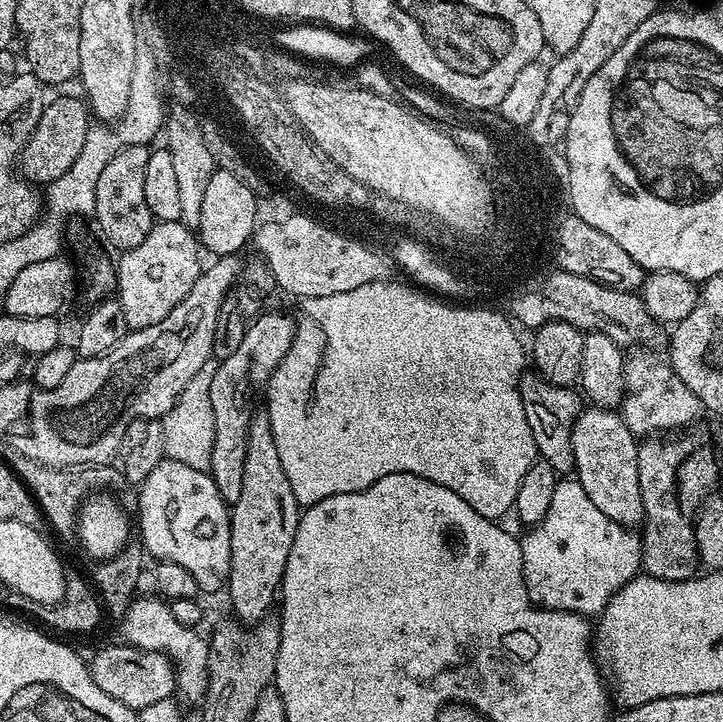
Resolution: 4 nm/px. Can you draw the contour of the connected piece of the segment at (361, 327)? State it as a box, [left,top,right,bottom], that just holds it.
[266,278,538,521]

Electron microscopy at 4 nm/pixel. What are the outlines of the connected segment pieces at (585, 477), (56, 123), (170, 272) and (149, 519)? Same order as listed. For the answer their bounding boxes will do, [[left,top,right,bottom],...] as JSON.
[[572,407,643,526],[18,95,90,185],[118,220,202,330],[138,458,230,593]]

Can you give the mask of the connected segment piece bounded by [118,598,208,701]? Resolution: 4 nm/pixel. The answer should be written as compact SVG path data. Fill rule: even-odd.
M136 598L133 600L132 604L125 612L124 619L119 621L118 628L120 628L120 632L124 637L122 637L123 643L125 645L131 646L133 648L139 648L146 652L155 652L157 654L163 654L171 660L172 664L176 667L176 692L179 695L184 695L188 700L196 700L199 701L202 697L208 693L208 641L202 635L199 636L199 631L196 628L191 628L190 626L182 626L180 622L176 618L174 618L174 614L172 613L171 607L163 599L160 598Z

